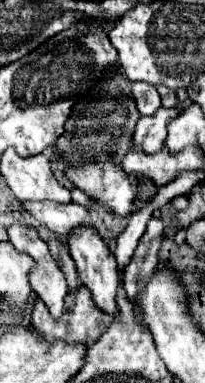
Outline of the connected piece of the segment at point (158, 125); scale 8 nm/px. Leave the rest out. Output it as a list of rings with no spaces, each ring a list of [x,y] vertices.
[[[161,106],[153,116],[139,118],[135,126],[133,142],[147,154],[155,154],[159,148],[163,148],[163,138],[167,136],[167,122],[171,122],[171,118],[175,118],[175,114],[179,114],[179,110],[183,108],[185,106],[179,106],[179,108]]]

